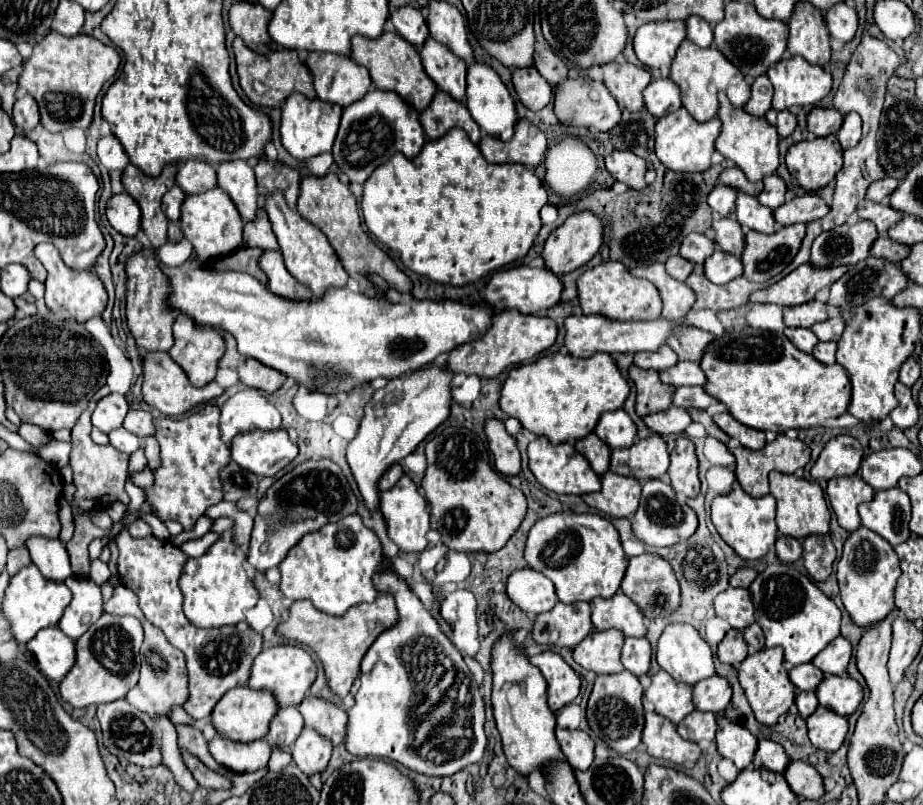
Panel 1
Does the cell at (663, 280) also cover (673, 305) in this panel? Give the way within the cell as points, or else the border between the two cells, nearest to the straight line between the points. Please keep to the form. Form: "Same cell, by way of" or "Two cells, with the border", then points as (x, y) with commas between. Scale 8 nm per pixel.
Same cell, by way of (665, 293)

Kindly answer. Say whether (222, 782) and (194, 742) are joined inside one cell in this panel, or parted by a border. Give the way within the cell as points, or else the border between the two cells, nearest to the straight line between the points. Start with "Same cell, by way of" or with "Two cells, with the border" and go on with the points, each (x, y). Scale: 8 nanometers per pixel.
Two cells, with the border (182, 752), (188, 751), (196, 756), (196, 758), (199, 758), (208, 768), (220, 774), (232, 776)

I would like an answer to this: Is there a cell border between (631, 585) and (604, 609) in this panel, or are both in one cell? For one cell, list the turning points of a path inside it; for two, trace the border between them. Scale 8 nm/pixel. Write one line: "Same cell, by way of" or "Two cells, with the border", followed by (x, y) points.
Two cells, with the border (620, 590), (632, 602), (635, 602), (636, 606), (639, 606), (640, 612), (645, 617)

